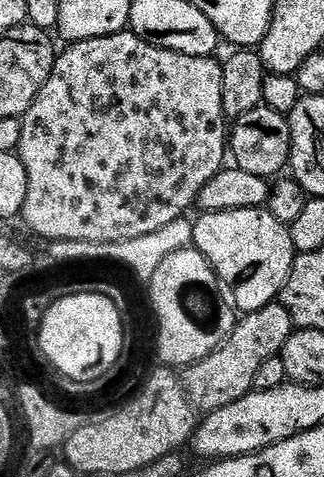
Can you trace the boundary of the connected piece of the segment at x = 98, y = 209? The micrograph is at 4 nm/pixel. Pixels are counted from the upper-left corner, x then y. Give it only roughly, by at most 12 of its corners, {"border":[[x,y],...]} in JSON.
{"border":[[67,46],[22,118],[25,221],[122,243],[226,165],[223,64]]}

